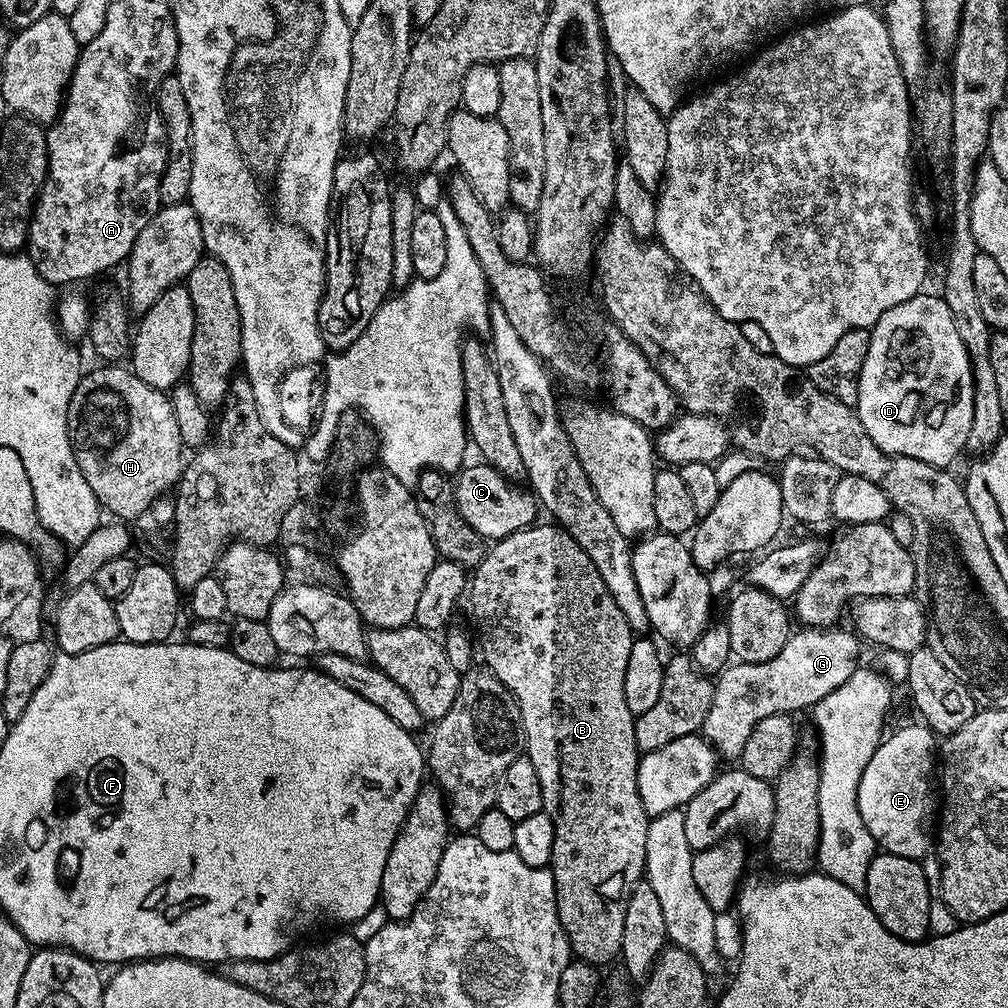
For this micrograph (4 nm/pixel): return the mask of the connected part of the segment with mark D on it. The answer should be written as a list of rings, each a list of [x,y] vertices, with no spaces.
[[[921,294],[886,310],[878,318],[878,322],[870,329],[870,350],[866,350],[866,362],[862,362],[862,374],[858,386],[858,398],[855,402],[855,410],[860,416],[862,426],[866,426],[866,434],[874,438],[874,446],[878,446],[886,454],[891,456],[905,456],[906,458],[918,458],[922,462],[930,462],[939,468],[948,468],[951,460],[968,447],[968,435],[970,426],[974,422],[974,378],[972,377],[972,363],[966,354],[966,346],[962,338],[958,338],[958,330],[954,330],[954,318],[950,318],[950,306],[939,295],[927,296]]]

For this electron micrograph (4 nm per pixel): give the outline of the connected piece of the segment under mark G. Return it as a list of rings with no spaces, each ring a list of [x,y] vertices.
[[[804,626],[799,630],[801,632],[793,631],[789,635],[786,646],[782,646],[770,662],[732,662],[715,677],[714,698],[710,702],[710,712],[706,714],[702,735],[723,759],[725,756],[732,760],[728,762],[739,761],[746,738],[750,738],[750,730],[754,730],[762,718],[779,712],[797,714],[803,708],[813,709],[826,694],[846,682],[861,663],[862,644],[851,631],[843,632],[840,626]]]

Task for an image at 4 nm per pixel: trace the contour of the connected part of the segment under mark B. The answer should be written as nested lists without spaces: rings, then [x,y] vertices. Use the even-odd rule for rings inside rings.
[[[537,522],[518,530],[506,538],[495,541],[485,551],[482,562],[477,564],[470,576],[470,587],[466,592],[466,604],[472,611],[472,624],[476,627],[475,639],[478,641],[478,652],[484,655],[483,663],[515,696],[520,711],[522,744],[530,762],[534,762],[534,770],[538,770],[538,782],[542,786],[543,811],[554,822],[554,854],[552,855],[552,877],[556,883],[556,909],[558,918],[564,927],[564,933],[573,953],[588,964],[603,966],[607,960],[616,960],[622,946],[622,926],[626,919],[626,902],[632,893],[632,887],[645,875],[646,862],[646,830],[649,816],[642,806],[642,798],[638,794],[636,771],[641,753],[636,751],[634,742],[634,726],[636,717],[632,715],[630,706],[626,706],[626,662],[630,662],[630,650],[634,633],[626,622],[626,614],[618,610],[618,602],[606,590],[606,582],[602,582],[602,574],[594,562],[590,562],[586,550],[574,542],[570,533],[555,523]]]

